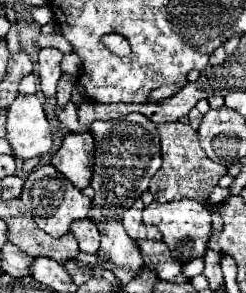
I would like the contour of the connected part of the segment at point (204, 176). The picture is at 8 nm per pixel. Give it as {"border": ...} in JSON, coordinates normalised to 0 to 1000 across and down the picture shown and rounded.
{"border":[[[736,413],[711,420],[663,420],[638,433],[654,468],[654,536],[663,563],[622,597],[606,652],[646,693],[728,686],[728,679],[793,679],[809,693],[841,693],[858,645],[890,625],[890,611],[923,590],[923,570],[898,556],[858,549],[825,509],[809,502],[801,447],[776,427],[752,427]]]}

